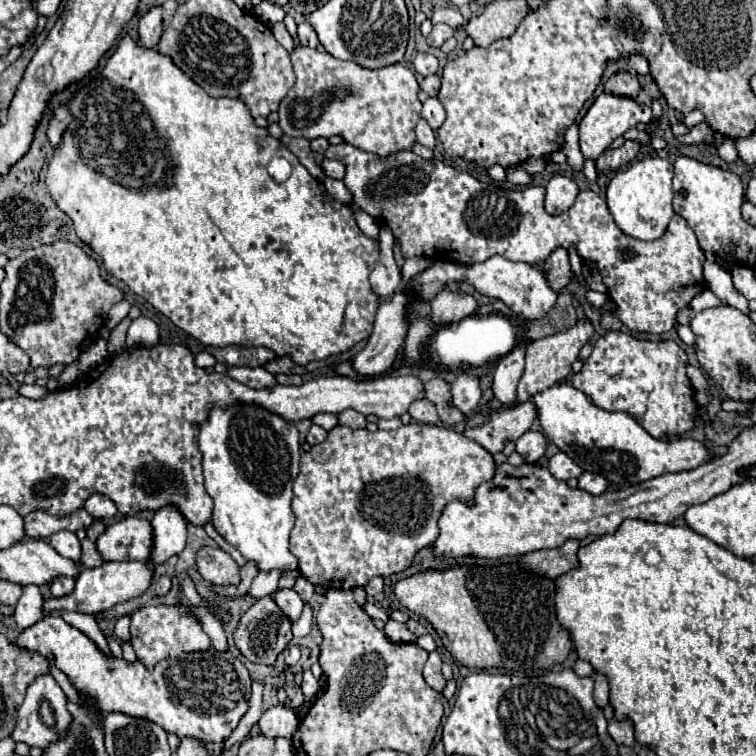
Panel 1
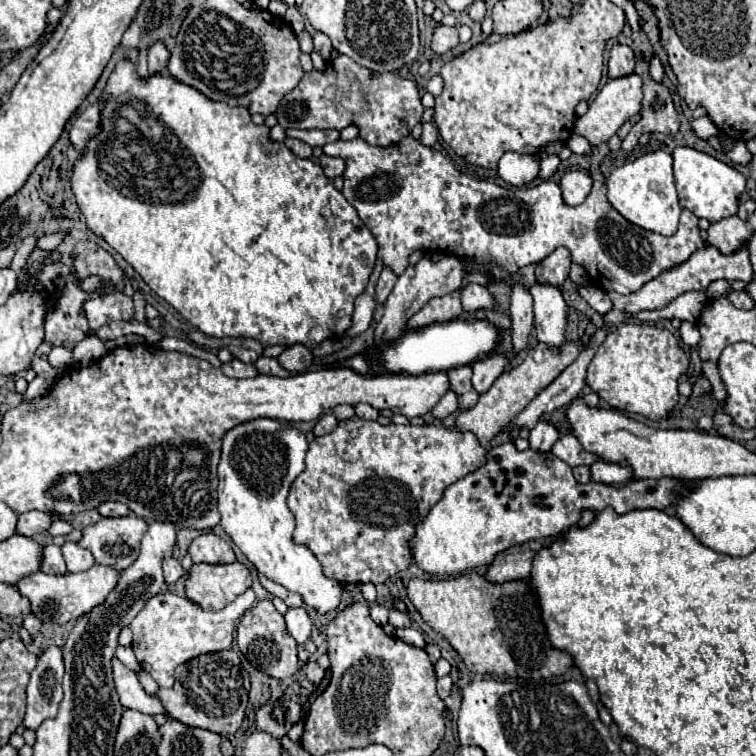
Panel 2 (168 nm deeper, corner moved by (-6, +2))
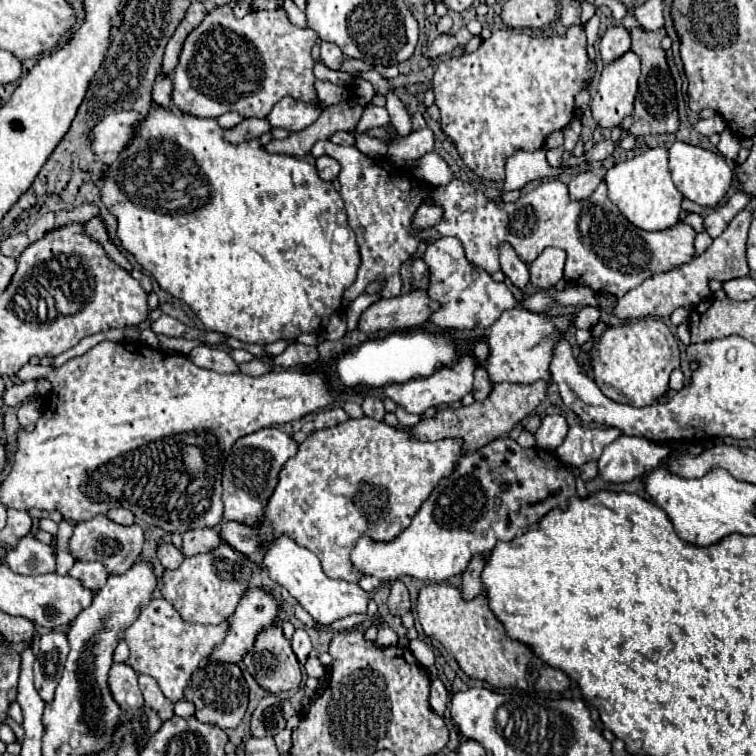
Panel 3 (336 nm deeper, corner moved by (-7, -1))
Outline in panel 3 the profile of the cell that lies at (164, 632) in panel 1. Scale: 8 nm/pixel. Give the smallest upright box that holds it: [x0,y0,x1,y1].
[124,597,228,701]

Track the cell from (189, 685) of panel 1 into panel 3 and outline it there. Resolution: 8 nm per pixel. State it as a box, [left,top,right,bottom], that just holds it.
[184,663,248,729]

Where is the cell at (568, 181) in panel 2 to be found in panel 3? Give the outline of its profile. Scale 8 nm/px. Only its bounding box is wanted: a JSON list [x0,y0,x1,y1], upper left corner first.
[568,171,600,199]

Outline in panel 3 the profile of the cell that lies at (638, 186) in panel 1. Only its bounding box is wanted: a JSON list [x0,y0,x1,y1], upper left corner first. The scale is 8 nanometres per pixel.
[604,147,682,231]

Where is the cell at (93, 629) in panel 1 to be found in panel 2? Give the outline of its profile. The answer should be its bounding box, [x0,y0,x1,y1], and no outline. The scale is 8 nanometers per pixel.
[111,656,165,714]

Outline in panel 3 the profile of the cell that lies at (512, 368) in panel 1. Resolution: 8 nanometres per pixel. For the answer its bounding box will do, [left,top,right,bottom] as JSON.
[500,243,528,289]

